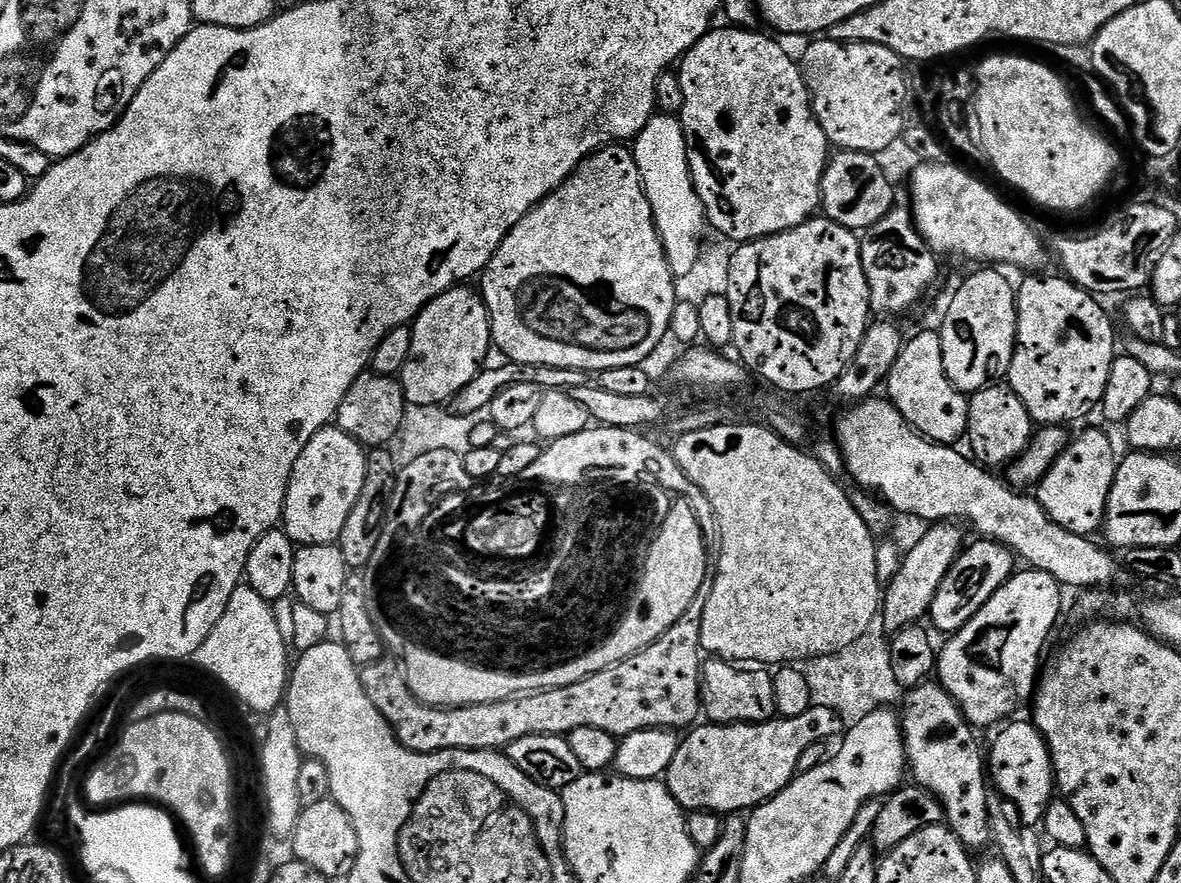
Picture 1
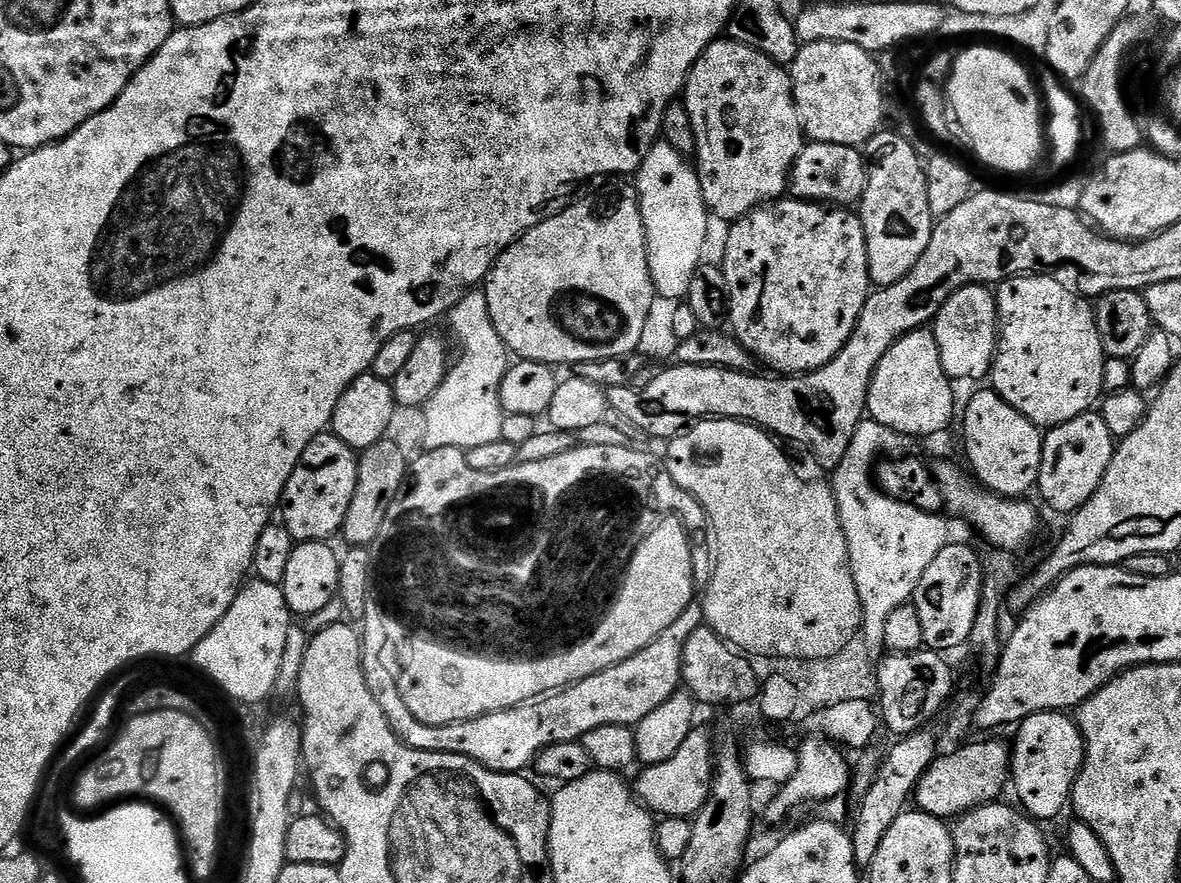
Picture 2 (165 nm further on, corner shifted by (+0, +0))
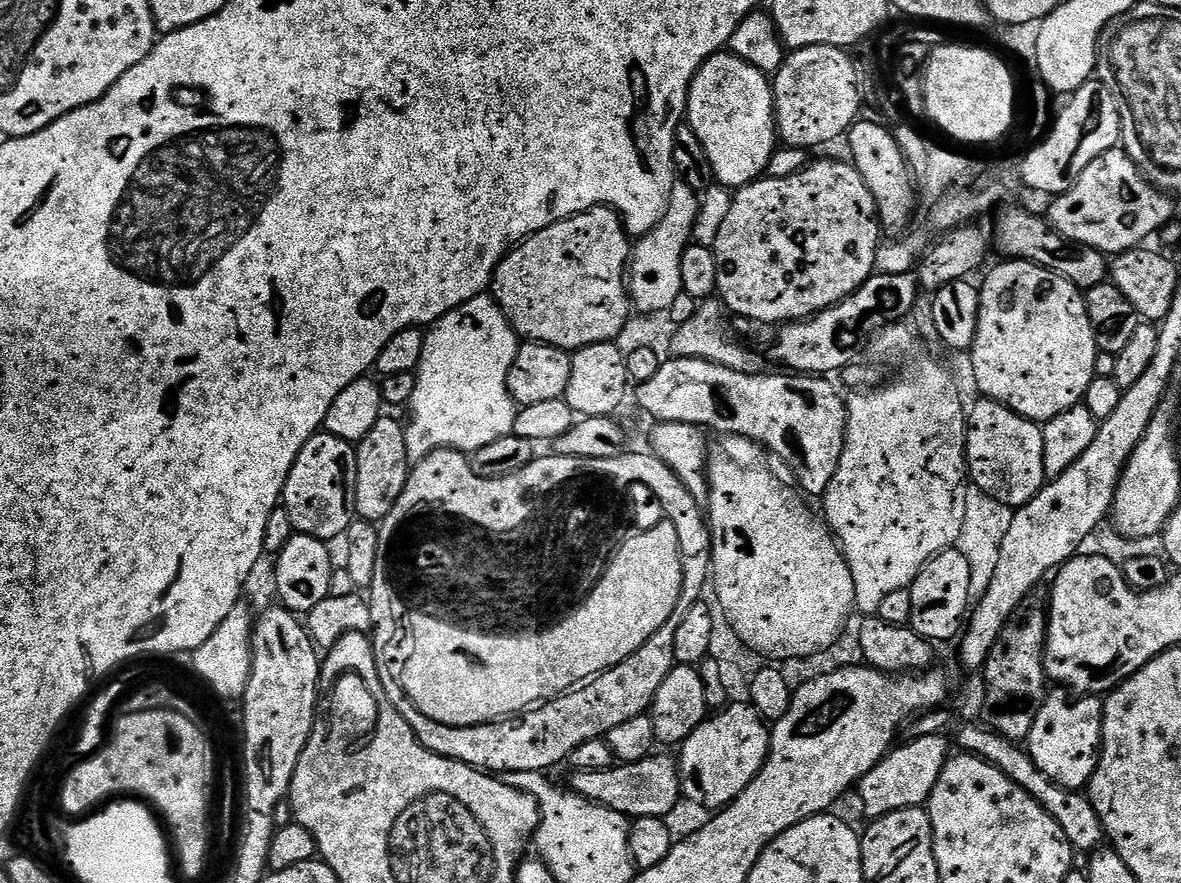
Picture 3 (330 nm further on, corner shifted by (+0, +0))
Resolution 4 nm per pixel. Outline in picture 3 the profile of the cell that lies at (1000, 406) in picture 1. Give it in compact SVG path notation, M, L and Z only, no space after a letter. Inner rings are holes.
M987 398L977 399L977 404L971 405L966 416L968 430L968 475L971 483L977 489L984 491L990 498L1005 503L1012 509L1018 509L1026 502L1030 502L1040 493L1046 483L1044 475L1044 434L1041 425L1035 420L1027 420L1010 410L997 400Z

